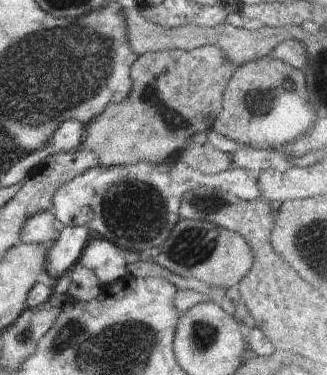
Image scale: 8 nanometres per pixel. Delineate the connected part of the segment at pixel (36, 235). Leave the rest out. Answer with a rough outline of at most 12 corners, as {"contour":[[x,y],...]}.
{"contour":[[51,211],[29,215],[20,244],[50,245],[59,222]]}

